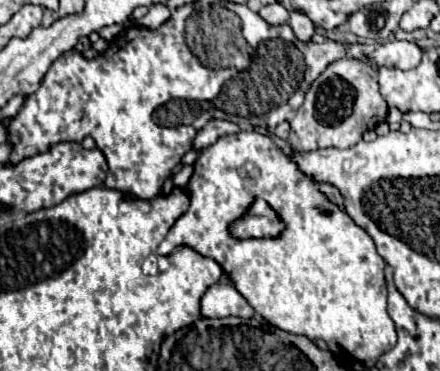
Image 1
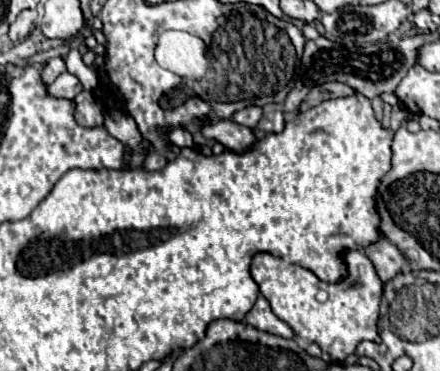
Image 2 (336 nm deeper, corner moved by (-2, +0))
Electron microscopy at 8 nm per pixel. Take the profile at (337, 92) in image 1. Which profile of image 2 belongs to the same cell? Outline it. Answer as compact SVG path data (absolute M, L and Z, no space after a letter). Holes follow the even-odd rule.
M323 83L323 85L315 85L311 91L309 91L309 95L307 95L307 99L301 103L301 107L299 107L299 111L307 111L307 109L311 109L311 107L315 107L315 105L319 105L321 101L325 101L325 99L335 99L335 97L347 97L347 95L353 95L355 91L349 87L349 85L345 85L345 83Z

